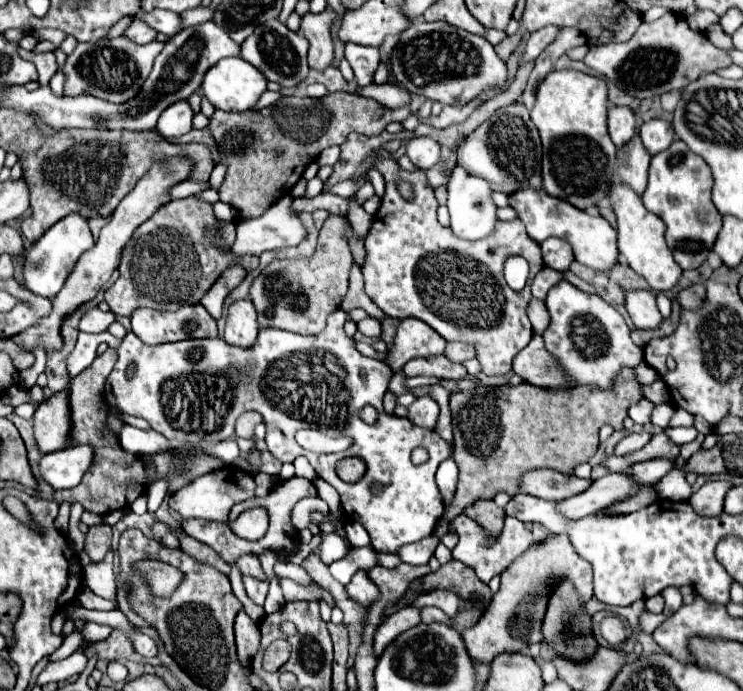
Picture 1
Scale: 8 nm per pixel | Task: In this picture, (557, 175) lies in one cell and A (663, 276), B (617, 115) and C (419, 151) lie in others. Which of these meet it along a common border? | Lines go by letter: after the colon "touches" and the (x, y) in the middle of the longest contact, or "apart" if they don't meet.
A: touches (610, 190)
B: touches (607, 129)
C: apart

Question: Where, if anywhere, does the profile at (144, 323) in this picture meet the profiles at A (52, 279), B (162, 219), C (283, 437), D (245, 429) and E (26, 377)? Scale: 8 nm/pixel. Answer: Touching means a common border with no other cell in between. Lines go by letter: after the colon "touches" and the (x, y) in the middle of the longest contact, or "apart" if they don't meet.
A: apart
B: touches (165, 310)
C: touches (170, 341)
D: apart
E: apart

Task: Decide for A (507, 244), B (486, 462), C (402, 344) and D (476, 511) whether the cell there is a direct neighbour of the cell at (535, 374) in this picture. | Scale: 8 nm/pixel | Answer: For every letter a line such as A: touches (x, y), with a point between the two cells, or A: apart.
A: touches (520, 350)
B: touches (546, 387)
C: apart
D: apart

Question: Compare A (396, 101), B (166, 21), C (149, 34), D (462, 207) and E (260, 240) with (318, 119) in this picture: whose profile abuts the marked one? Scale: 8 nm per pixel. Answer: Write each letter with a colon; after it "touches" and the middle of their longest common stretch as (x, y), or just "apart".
A: touches (378, 101)
B: apart
C: apart
D: apart
E: touches (265, 210)

